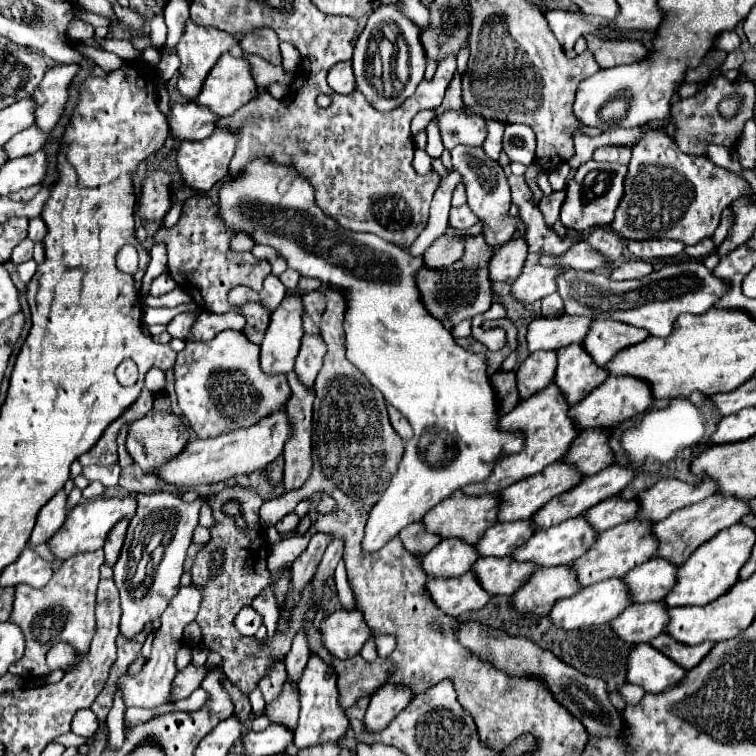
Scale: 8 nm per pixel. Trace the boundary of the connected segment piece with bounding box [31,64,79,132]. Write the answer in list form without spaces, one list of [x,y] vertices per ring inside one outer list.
[[[58,64],[45,72],[41,84],[33,92],[33,100],[37,104],[35,108],[35,124],[51,132],[51,128],[57,124],[61,110],[67,102],[67,88],[77,74],[79,66],[77,64]]]

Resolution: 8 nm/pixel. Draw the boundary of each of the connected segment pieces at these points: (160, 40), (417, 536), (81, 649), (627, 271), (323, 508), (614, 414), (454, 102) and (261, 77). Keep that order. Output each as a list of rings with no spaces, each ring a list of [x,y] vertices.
[[[155,15],[150,24],[150,39],[151,44],[155,48],[160,48],[164,45],[167,36],[167,28],[162,15]]]
[[[421,522],[409,524],[405,530],[399,532],[399,538],[403,542],[403,548],[419,558],[427,554],[433,546],[437,546],[437,538],[433,538],[433,534],[421,534]]]
[[[103,550],[83,552],[65,560],[55,572],[47,586],[35,590],[31,586],[15,588],[15,602],[9,614],[9,622],[15,622],[25,636],[25,654],[21,660],[9,666],[9,672],[21,678],[43,678],[51,674],[45,662],[45,654],[51,646],[67,642],[73,646],[77,660],[73,660],[64,673],[75,668],[89,652],[89,644],[95,630],[95,592],[99,584],[99,566],[103,564]]]
[[[627,260],[619,266],[613,268],[611,278],[613,280],[629,280],[629,278],[643,278],[645,274],[651,274],[653,266],[649,262],[641,262],[641,260]]]
[[[321,494],[321,502],[315,506],[317,514],[333,514],[335,512],[335,502],[329,498],[329,494]]]
[[[617,376],[617,378],[607,378],[601,386],[597,386],[587,398],[583,398],[579,404],[571,406],[569,418],[577,426],[577,430],[587,430],[587,428],[615,428],[619,422],[635,418],[643,414],[653,402],[651,390],[647,382],[641,382],[639,378],[629,378],[629,376]]]
[[[459,74],[453,76],[441,106],[435,112],[441,116],[443,112],[449,112],[449,110],[463,110],[463,102],[461,102],[461,76]]]
[[[251,56],[251,70],[253,70],[255,82],[261,86],[267,86],[271,82],[289,84],[293,78],[293,74],[285,72],[281,66],[273,66],[273,64],[265,62],[261,56]]]

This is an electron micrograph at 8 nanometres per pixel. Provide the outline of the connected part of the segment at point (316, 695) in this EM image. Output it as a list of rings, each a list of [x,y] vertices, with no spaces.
[[[311,656],[297,688],[299,688],[301,716],[299,716],[299,726],[295,728],[295,736],[293,736],[295,746],[301,750],[301,748],[325,744],[325,742],[339,744],[349,728],[349,720],[345,712],[341,712],[341,708],[337,706],[337,680],[335,680],[333,668],[321,662],[321,658]]]

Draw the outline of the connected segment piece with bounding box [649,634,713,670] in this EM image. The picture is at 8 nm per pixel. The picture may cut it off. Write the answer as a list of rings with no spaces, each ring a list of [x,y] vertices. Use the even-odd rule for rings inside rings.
[[[659,634],[649,644],[655,650],[659,650],[661,654],[665,654],[667,658],[671,658],[675,664],[679,664],[681,668],[685,666],[685,670],[691,670],[693,666],[697,666],[701,662],[701,658],[705,658],[705,654],[713,648],[713,642],[701,642],[697,646],[685,646],[681,642],[675,642],[667,634]]]

